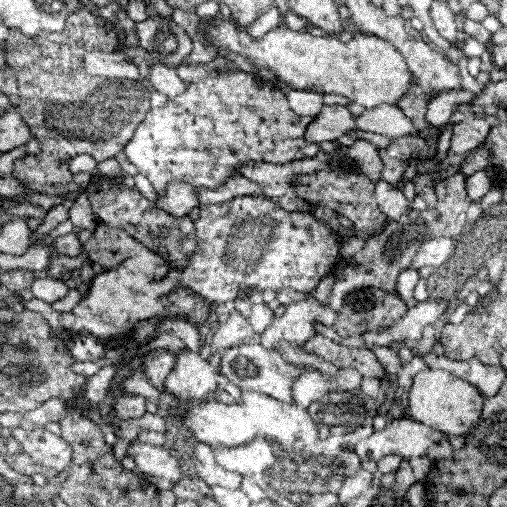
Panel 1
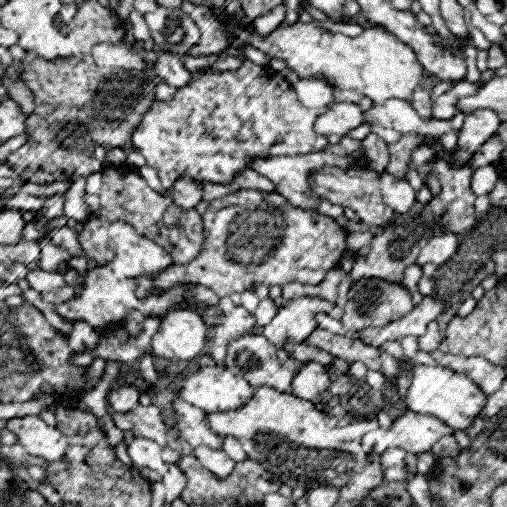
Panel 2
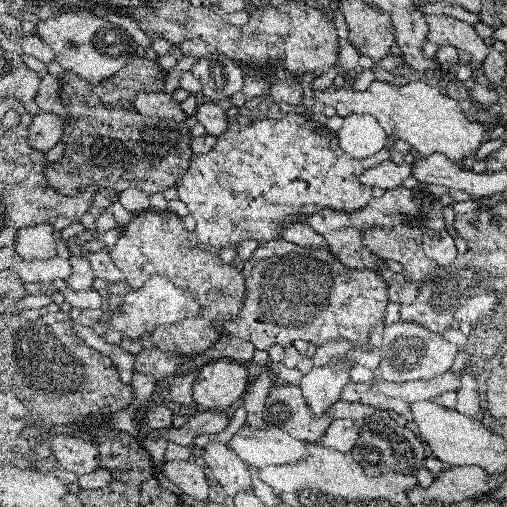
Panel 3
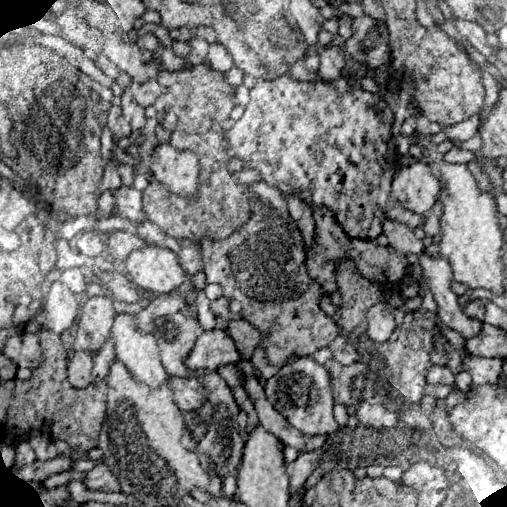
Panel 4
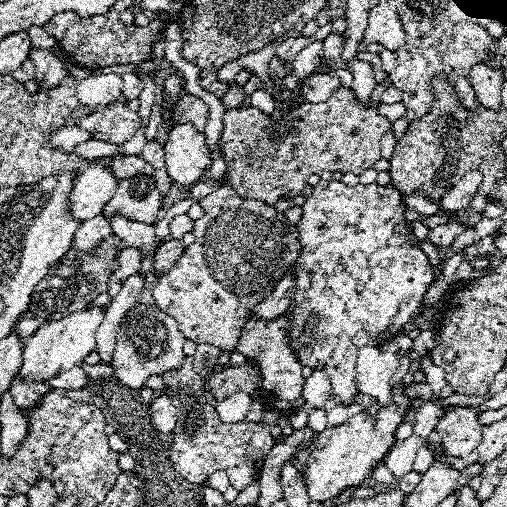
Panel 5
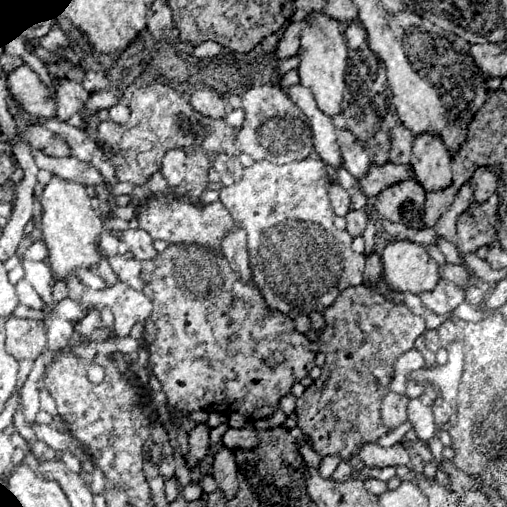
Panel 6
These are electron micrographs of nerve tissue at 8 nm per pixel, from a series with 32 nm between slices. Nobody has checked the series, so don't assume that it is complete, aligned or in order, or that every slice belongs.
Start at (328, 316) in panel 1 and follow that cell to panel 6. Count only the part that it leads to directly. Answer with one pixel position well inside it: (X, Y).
(370, 183)

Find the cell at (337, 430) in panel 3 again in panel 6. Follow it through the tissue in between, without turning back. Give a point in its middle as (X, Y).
(401, 140)

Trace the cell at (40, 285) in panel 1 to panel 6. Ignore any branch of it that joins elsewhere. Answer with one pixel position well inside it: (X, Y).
(422, 417)

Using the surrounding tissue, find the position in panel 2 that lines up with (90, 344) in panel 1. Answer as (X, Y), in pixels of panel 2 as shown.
(85, 336)

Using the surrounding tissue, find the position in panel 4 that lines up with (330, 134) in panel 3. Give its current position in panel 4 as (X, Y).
(395, 165)

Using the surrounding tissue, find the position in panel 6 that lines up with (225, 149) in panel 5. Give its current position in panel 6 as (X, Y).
(393, 303)

